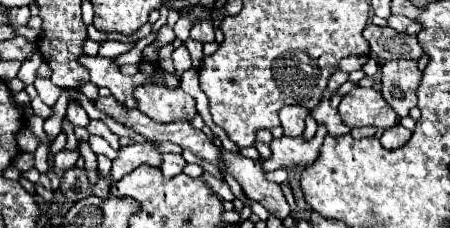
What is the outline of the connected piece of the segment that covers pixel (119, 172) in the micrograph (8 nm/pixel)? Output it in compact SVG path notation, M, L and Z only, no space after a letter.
M131 143L127 147L121 147L117 159L113 161L111 177L119 181L121 177L125 177L127 173L131 173L141 165L151 165L151 167L161 165L161 153L151 143L143 143L143 145Z

